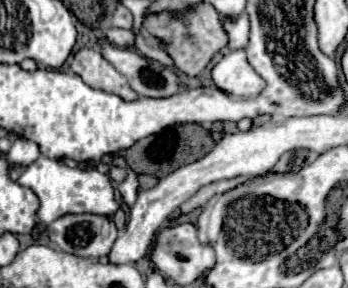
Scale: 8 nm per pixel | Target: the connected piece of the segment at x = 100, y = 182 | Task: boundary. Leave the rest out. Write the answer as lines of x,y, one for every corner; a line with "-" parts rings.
39,155
35,163
31,163
23,175
19,177
19,183
25,187
31,187
39,201
39,219
41,223
49,225
59,217
65,215
79,215
79,213
93,213
103,217
113,217
121,209
121,201
115,197
115,189
111,187
111,181
107,175
99,173
97,169
71,169
67,165
61,165
57,159

